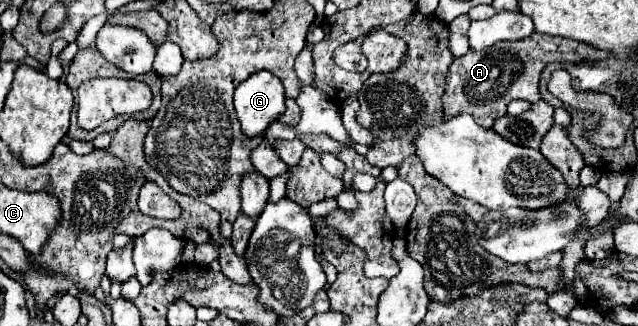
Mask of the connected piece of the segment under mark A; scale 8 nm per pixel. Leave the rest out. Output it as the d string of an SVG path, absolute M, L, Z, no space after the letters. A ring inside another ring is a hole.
M530 34L524 40L516 42L498 42L482 52L468 52L462 58L456 58L450 64L446 86L442 94L442 108L444 116L452 118L458 114L470 114L482 128L492 128L494 120L506 114L506 106L512 100L528 100L538 102L538 82L540 72L550 62L582 62L582 60L594 60L594 58L610 58L616 56L614 52L604 52L600 48L594 48L590 44L570 40L570 38L558 38L558 36L546 36L546 34Z

